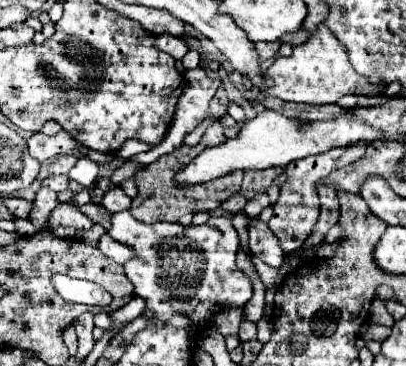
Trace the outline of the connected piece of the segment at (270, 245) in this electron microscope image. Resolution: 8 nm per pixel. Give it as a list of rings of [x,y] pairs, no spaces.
[[[258,216],[250,218],[252,224],[248,226],[248,236],[250,236],[250,252],[258,256],[262,262],[268,266],[278,268],[284,260],[284,252],[278,244],[278,238],[272,234],[266,222],[262,222]]]

